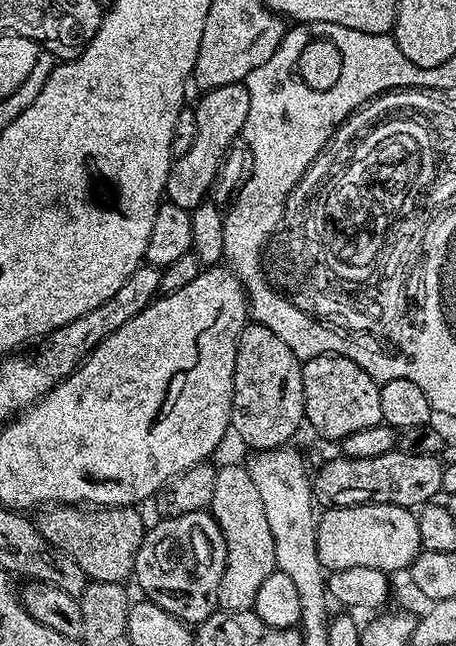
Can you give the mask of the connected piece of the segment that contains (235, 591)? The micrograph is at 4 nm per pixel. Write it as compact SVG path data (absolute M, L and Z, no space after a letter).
M243 463L217 467L214 478L214 498L210 505L212 517L222 530L226 542L226 566L222 582L218 582L218 605L226 612L247 612L255 609L262 582L277 571L274 558L274 536L266 519L262 498Z

